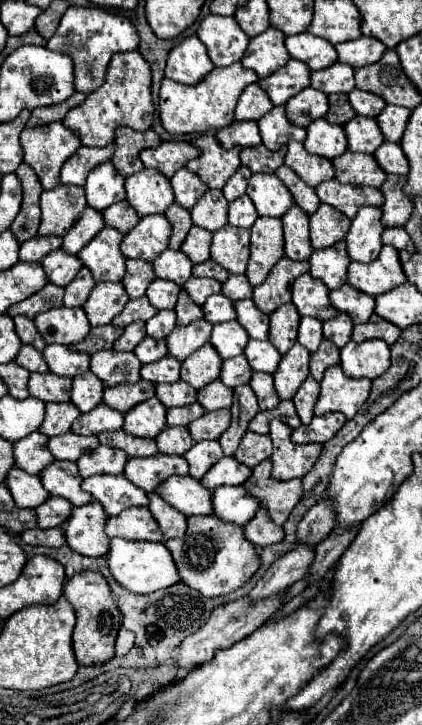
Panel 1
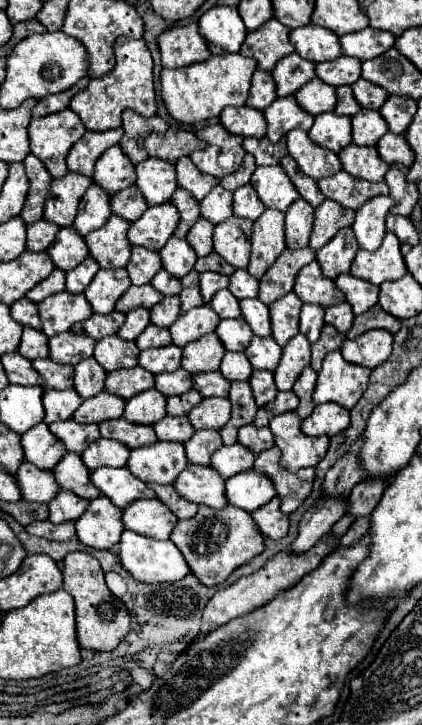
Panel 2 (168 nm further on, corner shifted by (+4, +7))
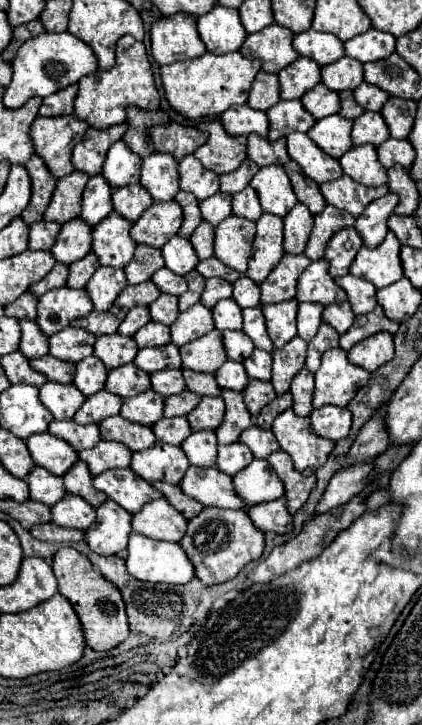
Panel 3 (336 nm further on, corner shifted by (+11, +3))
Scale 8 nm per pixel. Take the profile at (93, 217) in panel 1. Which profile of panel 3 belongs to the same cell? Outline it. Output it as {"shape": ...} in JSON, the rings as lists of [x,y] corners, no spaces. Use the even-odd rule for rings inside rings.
{"shape":[[[100,174],[92,176],[84,188],[84,194],[82,194],[80,220],[94,228],[110,212],[112,212],[112,188]]]}

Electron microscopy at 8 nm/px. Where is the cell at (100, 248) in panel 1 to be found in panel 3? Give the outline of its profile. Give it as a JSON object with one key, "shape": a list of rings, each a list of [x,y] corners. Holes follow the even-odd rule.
{"shape":[[[112,212],[92,230],[92,252],[98,256],[100,266],[124,268],[132,256],[136,242],[130,238],[130,222]]]}

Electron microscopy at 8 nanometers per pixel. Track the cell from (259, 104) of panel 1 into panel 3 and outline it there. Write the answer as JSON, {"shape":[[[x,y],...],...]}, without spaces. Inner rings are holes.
{"shape":[[[258,72],[252,88],[250,88],[250,98],[248,106],[254,110],[268,110],[280,100],[280,90],[278,90],[278,76],[268,74],[268,72]]]}

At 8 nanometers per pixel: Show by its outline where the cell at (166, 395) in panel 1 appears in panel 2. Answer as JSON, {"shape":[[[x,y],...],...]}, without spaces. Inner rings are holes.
{"shape":[[[179,368],[175,372],[163,372],[155,376],[155,388],[165,394],[165,396],[175,396],[175,394],[185,394],[187,390],[193,388],[193,376],[185,370]]]}

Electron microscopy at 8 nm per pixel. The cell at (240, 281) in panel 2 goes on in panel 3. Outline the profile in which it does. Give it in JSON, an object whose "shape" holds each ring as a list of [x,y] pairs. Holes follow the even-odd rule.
{"shape":[[[240,276],[234,284],[234,294],[232,298],[240,308],[252,308],[260,306],[260,288],[256,282],[252,282],[248,276]]]}

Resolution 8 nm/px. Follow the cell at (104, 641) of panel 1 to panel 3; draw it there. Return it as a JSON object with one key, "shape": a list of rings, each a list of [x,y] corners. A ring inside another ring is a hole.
{"shape":[[[60,548],[52,560],[52,568],[58,580],[58,592],[70,600],[80,618],[86,646],[96,652],[106,652],[128,638],[128,620],[118,588],[104,580],[84,554],[74,548]]]}

